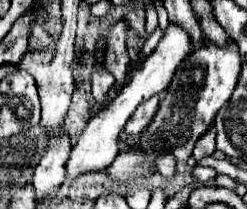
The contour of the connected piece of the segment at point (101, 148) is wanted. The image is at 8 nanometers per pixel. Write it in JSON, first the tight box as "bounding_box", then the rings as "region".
{"bounding_box":[65,22,193,178],"region":[[[169,22],[161,42],[157,44],[157,48],[143,62],[139,62],[137,66],[133,66],[129,70],[129,74],[127,74],[129,82],[121,88],[121,92],[115,96],[111,106],[107,110],[101,110],[97,116],[93,116],[93,120],[83,130],[79,142],[71,150],[67,166],[65,166],[69,178],[77,178],[79,174],[89,172],[89,170],[103,170],[115,160],[115,156],[119,154],[119,140],[117,138],[119,138],[119,132],[123,130],[125,122],[131,118],[131,114],[135,112],[135,108],[141,102],[149,100],[151,96],[163,94],[169,88],[169,82],[173,80],[173,74],[175,74],[177,66],[181,64],[181,60],[185,60],[189,56],[191,48],[193,48],[193,44],[191,44],[189,32],[181,26],[177,26],[175,22]]]}

